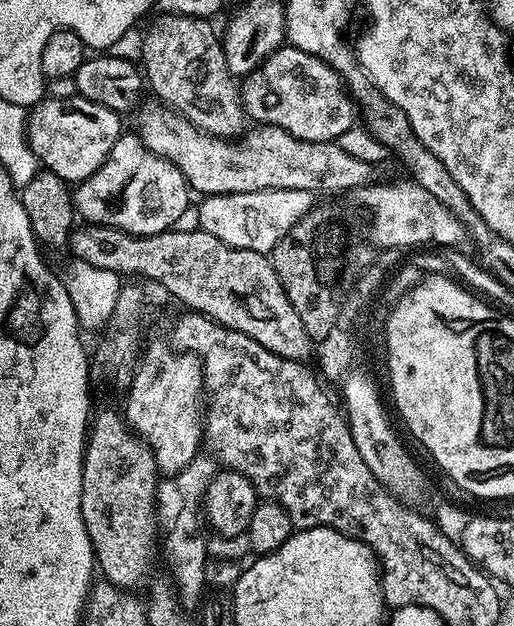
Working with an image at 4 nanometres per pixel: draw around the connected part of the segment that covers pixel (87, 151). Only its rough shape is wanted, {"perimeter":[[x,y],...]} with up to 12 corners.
{"perimeter":[[82,95],[45,98],[27,117],[39,163],[90,178],[121,117]]}

